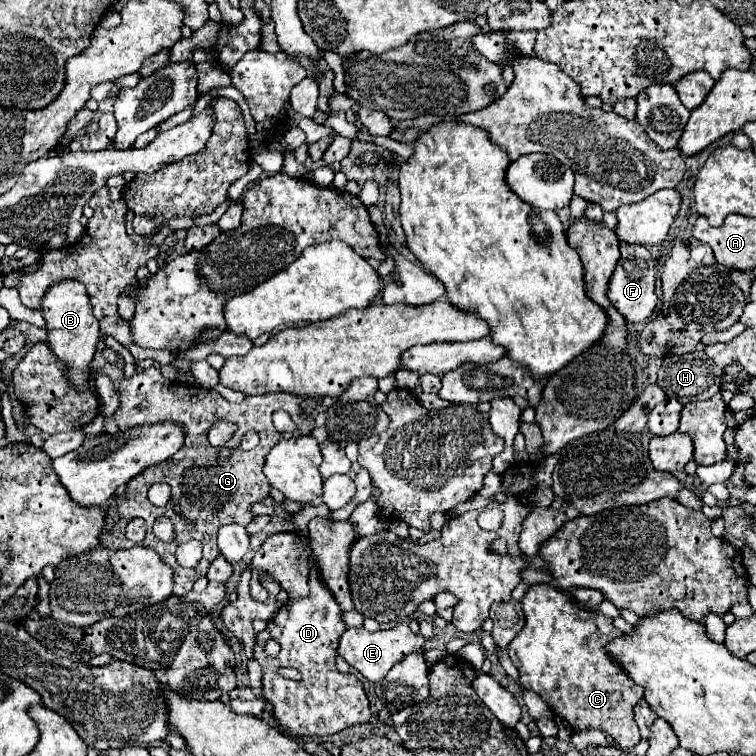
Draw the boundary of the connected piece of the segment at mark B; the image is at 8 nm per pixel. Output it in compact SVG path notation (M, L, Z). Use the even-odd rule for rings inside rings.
M62 281L54 285L42 299L42 315L46 319L46 331L50 349L54 355L68 365L68 377L78 389L86 389L90 379L90 363L96 351L100 327L98 319L92 315L92 305L86 295L86 287L78 281Z

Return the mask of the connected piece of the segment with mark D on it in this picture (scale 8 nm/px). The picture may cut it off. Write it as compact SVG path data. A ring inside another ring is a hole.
M276 533L270 535L262 547L254 553L252 561L250 561L250 569L252 569L252 581L250 581L250 593L256 601L266 601L268 591L260 585L260 571L268 571L274 581L280 583L280 587L284 591L288 591L288 601L278 609L278 613L268 621L266 629L262 633L258 633L256 639L256 649L254 649L254 657L260 663L264 677L262 677L262 695L270 701L270 705L274 707L274 717L276 723L280 725L282 731L290 733L290 735L332 735L338 733L346 727L352 727L356 723L366 723L370 719L370 705L368 705L368 697L364 693L362 681L354 675L342 675L336 669L336 649L338 649L338 639L340 635L346 631L346 623L342 621L342 609L336 603L334 595L330 593L330 589L322 583L320 579L320 569L314 561L310 561L312 551L310 551L310 539L302 537L300 533ZM274 639L280 643L280 653L278 657L266 657L264 653L264 645ZM282 667L294 667L302 673L300 681L292 681L292 679L284 679L278 671Z

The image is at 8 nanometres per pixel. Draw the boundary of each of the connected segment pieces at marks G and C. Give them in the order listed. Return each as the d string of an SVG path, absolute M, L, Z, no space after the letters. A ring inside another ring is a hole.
M150 367L146 371L136 371L132 377L124 377L118 385L118 395L120 395L120 407L114 413L114 419L116 419L120 429L134 427L138 423L178 421L186 429L186 441L184 441L182 449L170 461L164 461L162 465L156 465L156 467L142 471L138 477L134 477L126 485L126 497L120 499L116 513L114 515L108 513L104 535L102 535L102 545L108 549L132 547L132 541L128 541L124 537L124 529L126 529L128 521L134 517L146 519L148 521L148 533L144 537L144 547L156 549L156 553L160 553L162 561L166 561L174 569L174 581L176 581L174 593L186 595L188 591L192 591L194 581L198 577L204 577L210 563L218 557L218 545L216 545L218 529L222 525L228 525L228 523L236 523L236 525L246 527L256 517L252 513L252 505L262 503L270 495L270 483L268 483L266 475L262 473L264 457L268 455L268 451L282 439L288 439L292 435L300 437L302 431L304 431L304 435L310 435L314 429L314 411L316 411L316 407L322 405L322 397L298 397L298 395L288 395L288 393L268 393L268 395L258 395L258 397L246 397L242 403L230 403L220 393L216 393L214 389L202 389L198 385L180 385L176 381L168 381L162 377L162 373L156 367ZM280 409L292 417L298 433L278 433L274 429L272 413L280 411ZM216 415L228 419L228 421L234 421L238 425L234 437L224 445L226 449L232 449L232 453L224 461L218 457L220 447L212 447L208 443L208 429L210 429L212 421L216 419ZM248 429L256 429L256 433L260 437L260 445L252 451L242 451L240 449L240 437ZM184 475L188 475L188 479L190 479L188 495L184 495L184 487L182 487ZM156 481L170 483L170 487L174 491L170 505L160 509L160 515L172 517L170 509L176 503L182 507L182 517L194 521L194 525L188 525L188 523L184 523L184 519L180 515L176 515L176 521L174 521L176 541L174 543L164 543L164 541L156 539L152 533L152 523L158 517L158 509L148 503L146 493L148 493L148 487L154 485ZM204 535L210 537L208 543L204 543ZM188 539L198 539L204 543L204 557L200 559L200 565L194 571L180 567L176 563L176 557L174 557L176 547Z
M544 583L532 585L526 591L522 597L522 609L526 615L526 625L508 645L510 659L520 673L522 689L538 693L552 713L566 719L574 731L598 729L608 733L618 749L626 751L634 747L640 741L638 725L634 723L634 705L642 699L642 687L634 685L634 681L630 681L630 677L626 677L622 669L618 669L618 665L614 665L614 661L606 655L606 643L620 637L622 631L614 627L610 617L578 609L566 591Z

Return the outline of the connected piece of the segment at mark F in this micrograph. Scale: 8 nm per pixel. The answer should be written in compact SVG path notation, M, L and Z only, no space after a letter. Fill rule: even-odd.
M620 243L620 261L618 267L610 279L610 289L608 289L608 299L612 305L626 317L630 323L640 323L646 321L656 307L656 293L654 293L654 261L648 253L646 247L642 245L630 245L630 243Z

